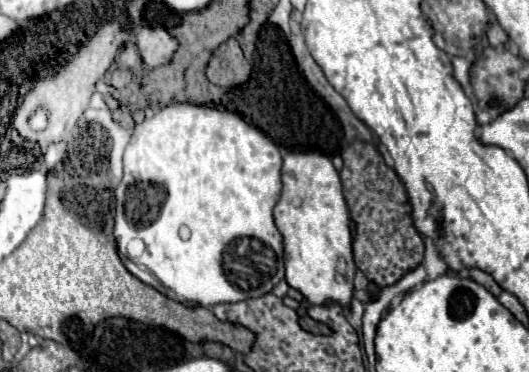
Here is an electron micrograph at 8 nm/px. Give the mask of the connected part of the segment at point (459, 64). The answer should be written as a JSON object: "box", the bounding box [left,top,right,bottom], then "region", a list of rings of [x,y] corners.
{"box":[453,56,471,86],"region":[[[455,56],[453,58],[453,72],[455,72],[455,78],[459,80],[461,86],[469,86],[469,68],[471,68],[471,62],[465,60],[465,58],[459,58]]]}

